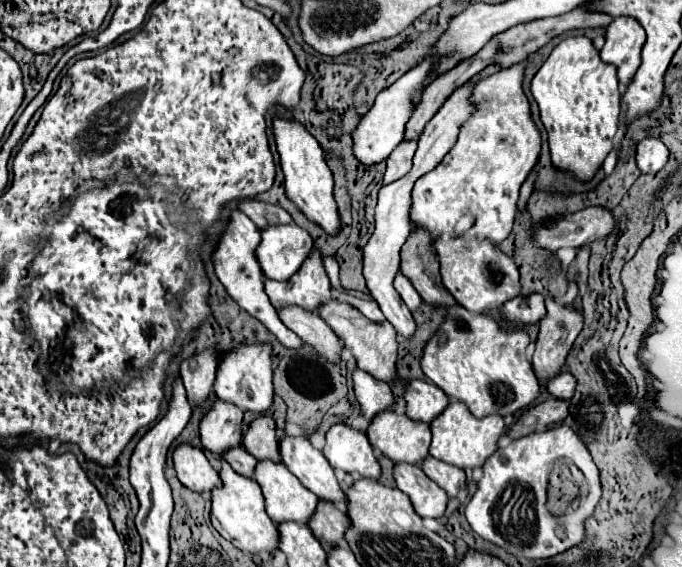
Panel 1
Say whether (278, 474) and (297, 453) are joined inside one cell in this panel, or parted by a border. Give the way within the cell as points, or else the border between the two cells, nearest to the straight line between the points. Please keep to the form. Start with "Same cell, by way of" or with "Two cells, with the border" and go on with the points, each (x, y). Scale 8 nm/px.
Two cells, with the border (280, 461), (297, 476), (307, 490), (316, 494), (320, 499)

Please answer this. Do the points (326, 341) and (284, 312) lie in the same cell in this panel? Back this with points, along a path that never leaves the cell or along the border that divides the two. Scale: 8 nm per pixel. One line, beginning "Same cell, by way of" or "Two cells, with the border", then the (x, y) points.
Same cell, by way of (309, 323)

